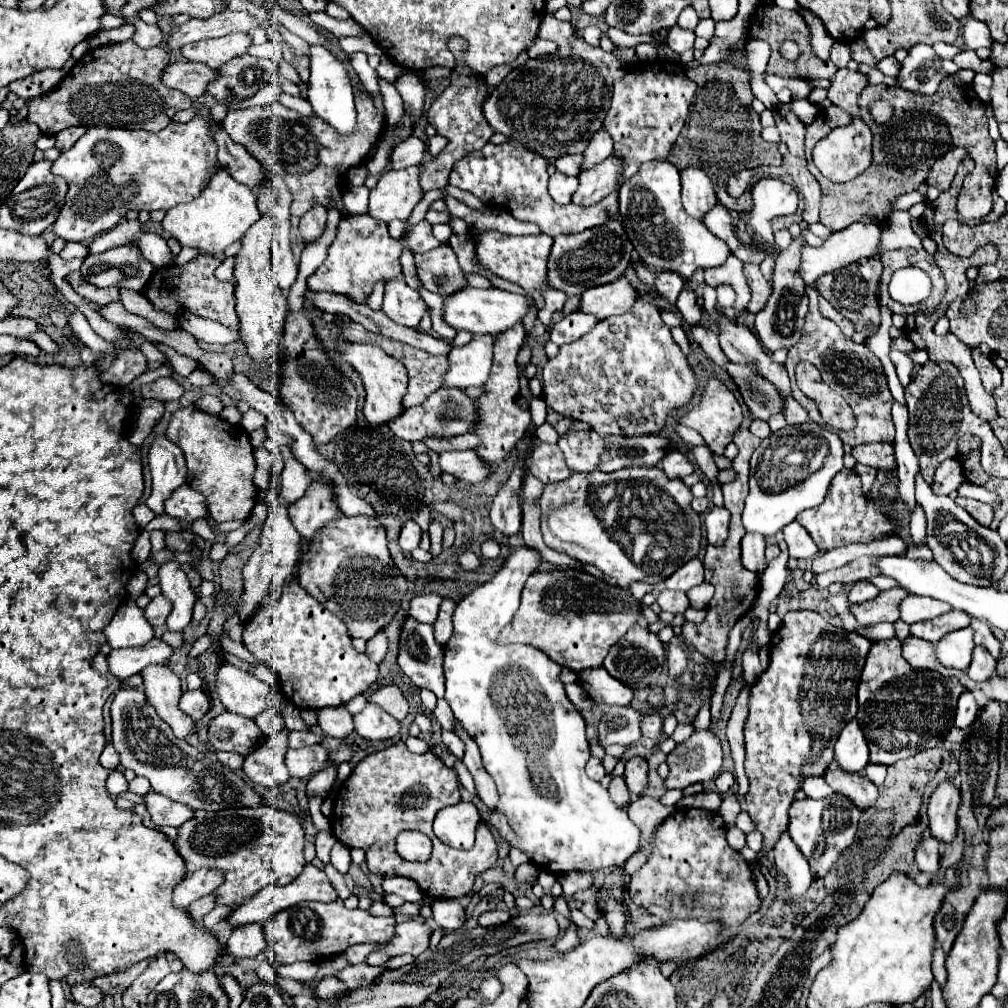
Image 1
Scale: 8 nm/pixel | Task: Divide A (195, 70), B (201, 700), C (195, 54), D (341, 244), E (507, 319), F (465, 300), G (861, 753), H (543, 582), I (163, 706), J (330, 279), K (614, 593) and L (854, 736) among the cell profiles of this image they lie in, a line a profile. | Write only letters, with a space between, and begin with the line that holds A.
A
B
C
D J
E F
G L
H K
I

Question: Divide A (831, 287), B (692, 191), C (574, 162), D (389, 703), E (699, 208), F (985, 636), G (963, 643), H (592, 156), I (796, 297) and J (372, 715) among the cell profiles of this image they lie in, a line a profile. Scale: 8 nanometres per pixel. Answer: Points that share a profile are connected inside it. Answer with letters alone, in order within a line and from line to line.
A
B E
C
D
F
G
H
I
J

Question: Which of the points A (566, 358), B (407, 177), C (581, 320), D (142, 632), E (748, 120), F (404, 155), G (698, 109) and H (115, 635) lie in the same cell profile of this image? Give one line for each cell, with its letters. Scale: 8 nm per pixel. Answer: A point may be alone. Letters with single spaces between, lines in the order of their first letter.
A
B
C
D H
E G
F

